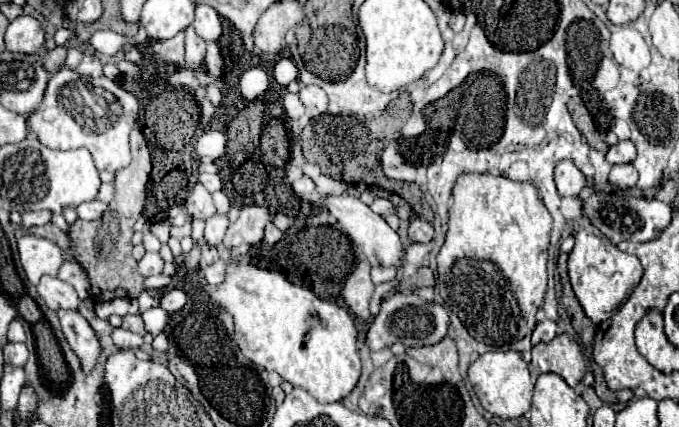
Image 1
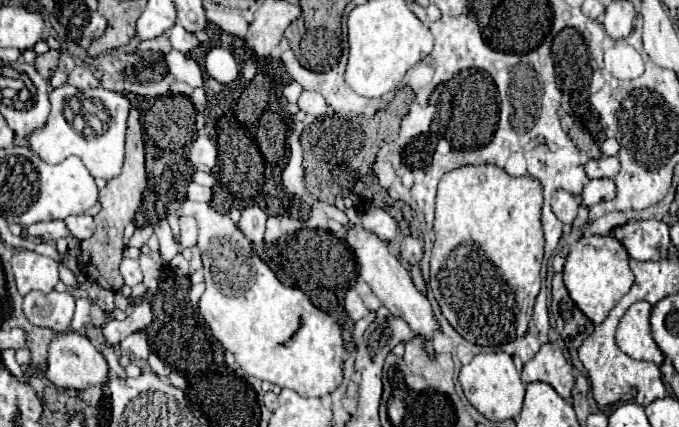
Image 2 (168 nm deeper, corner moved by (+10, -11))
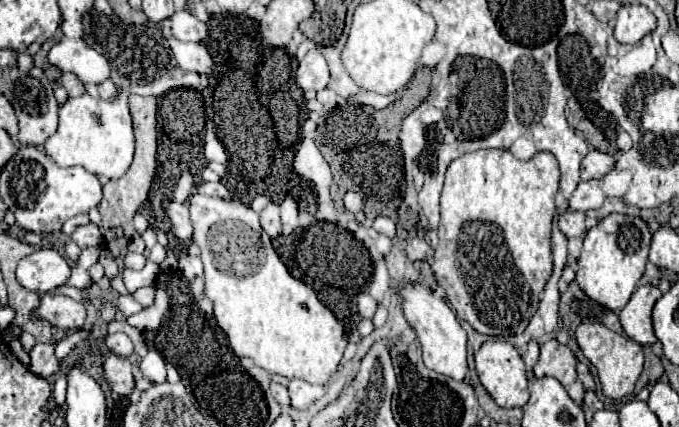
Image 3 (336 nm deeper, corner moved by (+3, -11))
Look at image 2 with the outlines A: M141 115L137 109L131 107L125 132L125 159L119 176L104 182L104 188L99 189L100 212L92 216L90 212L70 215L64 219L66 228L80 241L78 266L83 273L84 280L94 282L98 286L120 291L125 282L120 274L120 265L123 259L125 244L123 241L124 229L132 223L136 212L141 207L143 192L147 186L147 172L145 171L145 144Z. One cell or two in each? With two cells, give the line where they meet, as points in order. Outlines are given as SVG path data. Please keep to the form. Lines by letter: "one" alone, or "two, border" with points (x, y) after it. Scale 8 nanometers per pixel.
A: two, border (93, 216), (94, 230), (92, 235), (80, 241)

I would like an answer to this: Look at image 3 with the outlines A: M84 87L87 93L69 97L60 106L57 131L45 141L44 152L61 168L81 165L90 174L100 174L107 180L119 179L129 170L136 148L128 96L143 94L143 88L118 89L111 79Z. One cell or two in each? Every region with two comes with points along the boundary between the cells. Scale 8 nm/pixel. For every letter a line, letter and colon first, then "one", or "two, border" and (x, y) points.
A: two, border (118, 89), (117, 95), (109, 99), (97, 98), (87, 93)

